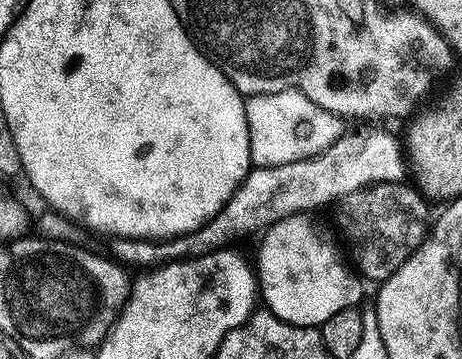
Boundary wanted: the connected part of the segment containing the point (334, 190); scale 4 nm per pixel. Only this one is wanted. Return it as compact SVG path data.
M372 127L369 133L358 133L356 135L341 135L336 138L328 149L323 149L318 155L307 157L306 159L298 159L290 163L282 163L274 167L249 168L248 174L244 177L244 181L230 195L230 199L216 212L213 217L206 223L202 223L202 227L198 227L194 231L190 231L186 235L178 235L177 237L165 237L163 239L153 239L151 237L112 237L110 243L112 246L106 250L107 256L111 260L128 265L137 265L137 270L147 271L153 267L159 267L168 264L170 261L186 261L190 257L201 257L207 253L214 252L215 249L225 246L231 237L238 237L242 233L252 233L263 231L276 221L280 221L283 217L295 217L297 215L307 214L308 209L316 209L319 205L331 206L340 198L350 195L359 189L366 189L369 185L377 183L400 183L404 177L404 169L406 173L406 153L400 147L397 141L388 134L383 133L383 128Z

